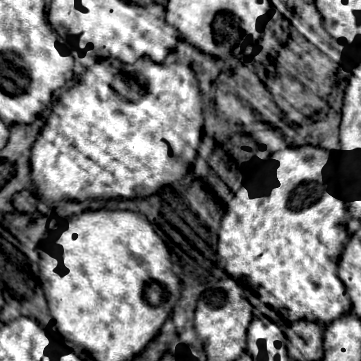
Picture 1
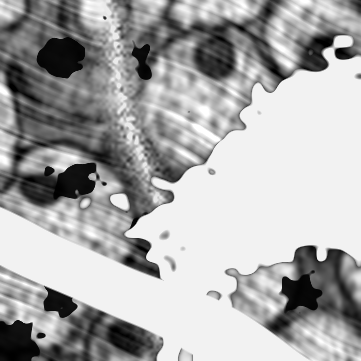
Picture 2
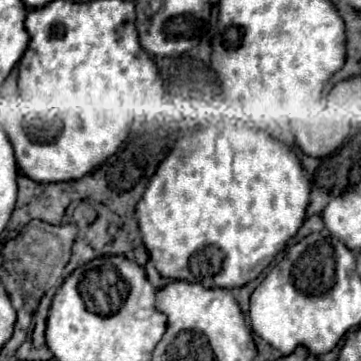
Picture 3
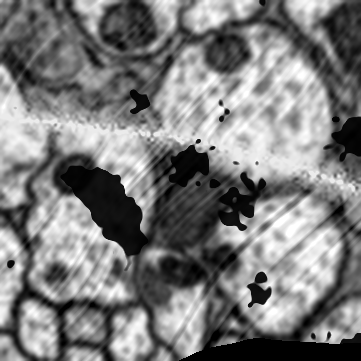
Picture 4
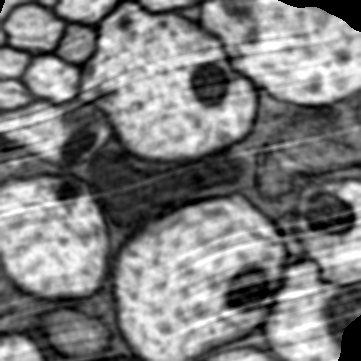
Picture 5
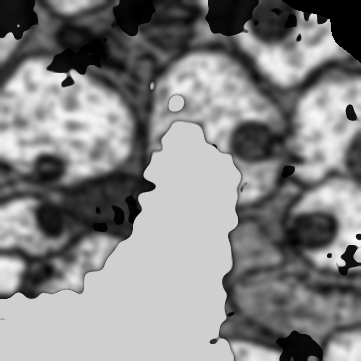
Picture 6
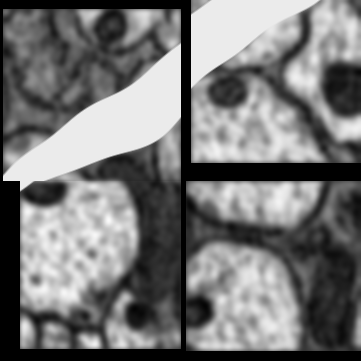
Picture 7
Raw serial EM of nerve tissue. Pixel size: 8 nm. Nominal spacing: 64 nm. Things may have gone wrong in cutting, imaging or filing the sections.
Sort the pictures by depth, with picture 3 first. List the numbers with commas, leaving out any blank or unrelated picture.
3, 4, 5, 2, 6, 1, 7

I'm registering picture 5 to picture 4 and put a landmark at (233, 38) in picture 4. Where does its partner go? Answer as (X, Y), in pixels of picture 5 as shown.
(256, 302)

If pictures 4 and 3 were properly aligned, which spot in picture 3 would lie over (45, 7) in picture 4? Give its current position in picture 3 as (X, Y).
(35, 299)

